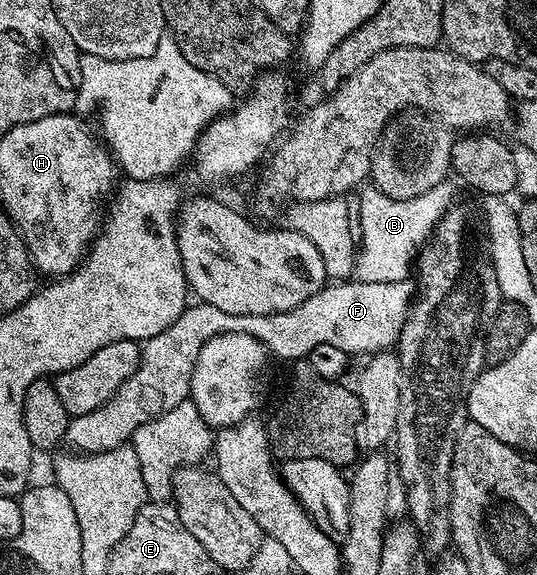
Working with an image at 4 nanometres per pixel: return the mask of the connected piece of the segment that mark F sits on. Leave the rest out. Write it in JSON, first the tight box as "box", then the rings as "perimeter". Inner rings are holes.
{"box":[64,279,415,455],"perimeter":[[[412,279],[396,280],[383,284],[375,282],[363,284],[360,282],[329,282],[320,288],[307,302],[295,306],[286,312],[276,312],[270,316],[236,316],[222,312],[218,307],[200,302],[188,305],[183,314],[179,316],[163,333],[144,341],[141,349],[141,360],[135,372],[119,386],[119,390],[108,399],[103,406],[99,406],[89,414],[74,416],[70,419],[65,431],[64,443],[70,445],[74,451],[89,455],[91,453],[106,452],[109,449],[122,447],[128,443],[133,432],[139,426],[146,424],[167,410],[173,409],[179,402],[188,399],[193,370],[206,342],[219,333],[232,331],[235,334],[251,335],[265,347],[265,350],[288,362],[301,362],[309,357],[315,346],[339,346],[339,350],[356,354],[376,354],[392,349],[397,343],[399,334],[409,317],[409,309],[415,299],[415,284]]]}

